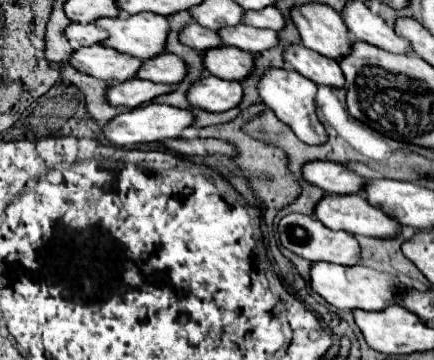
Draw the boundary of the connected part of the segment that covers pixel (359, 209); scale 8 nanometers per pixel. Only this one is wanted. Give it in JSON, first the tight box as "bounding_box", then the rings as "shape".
{"bounding_box":[313,194,401,238],"shape":[[[325,194],[315,204],[313,216],[331,230],[345,230],[351,234],[393,238],[401,232],[401,226],[395,220],[367,204],[361,194]]]}

